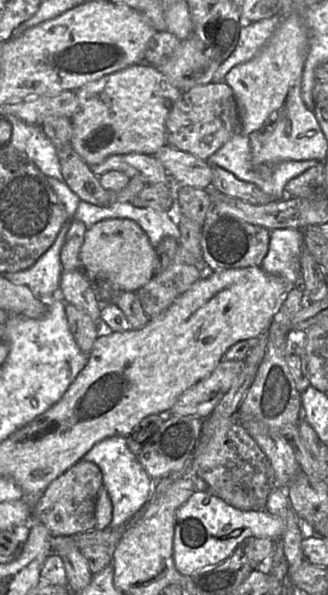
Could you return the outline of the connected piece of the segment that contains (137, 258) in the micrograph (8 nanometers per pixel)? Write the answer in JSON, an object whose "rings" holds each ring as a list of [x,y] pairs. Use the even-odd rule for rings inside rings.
{"rings":[[[127,218],[105,219],[87,228],[79,259],[82,271],[91,282],[106,281],[120,292],[136,292],[156,273],[155,247],[145,231]]]}

